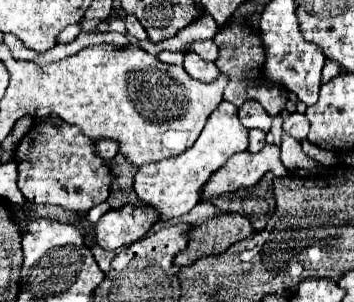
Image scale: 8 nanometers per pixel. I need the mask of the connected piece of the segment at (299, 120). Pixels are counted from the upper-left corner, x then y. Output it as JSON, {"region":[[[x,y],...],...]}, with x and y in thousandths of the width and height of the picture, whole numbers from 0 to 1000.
{"region":[[[831,371],[831,377],[814,377],[802,391],[802,437],[831,450],[836,464],[859,464],[867,457],[873,437],[873,404],[862,377],[847,371]]]}

